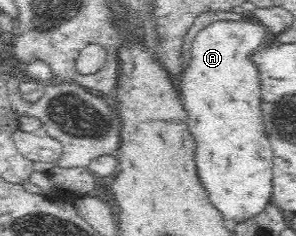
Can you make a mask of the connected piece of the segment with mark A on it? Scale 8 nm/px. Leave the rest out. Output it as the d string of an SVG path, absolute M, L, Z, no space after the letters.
M253 16L241 20L213 20L203 26L191 46L189 64L179 76L177 90L187 112L187 126L195 138L195 162L211 202L227 220L257 215L271 202L271 148L263 134L259 72L252 55L267 38L266 26Z

